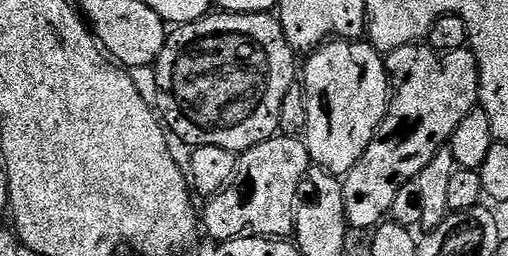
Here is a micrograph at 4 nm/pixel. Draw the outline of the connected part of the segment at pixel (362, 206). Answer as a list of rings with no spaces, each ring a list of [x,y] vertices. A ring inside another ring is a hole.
[[[420,42],[407,44],[387,53],[386,67],[389,77],[394,78],[395,83],[397,80],[400,85],[397,88],[395,85],[391,93],[388,113],[384,115],[376,137],[342,180],[344,213],[348,219],[348,227],[352,230],[375,229],[391,213],[398,190],[402,190],[406,182],[417,179],[422,174],[422,170],[426,169],[440,148],[451,141],[454,130],[458,130],[458,122],[462,122],[462,118],[466,118],[466,114],[474,111],[480,103],[480,67],[475,54],[467,47],[453,52],[436,52]]]

